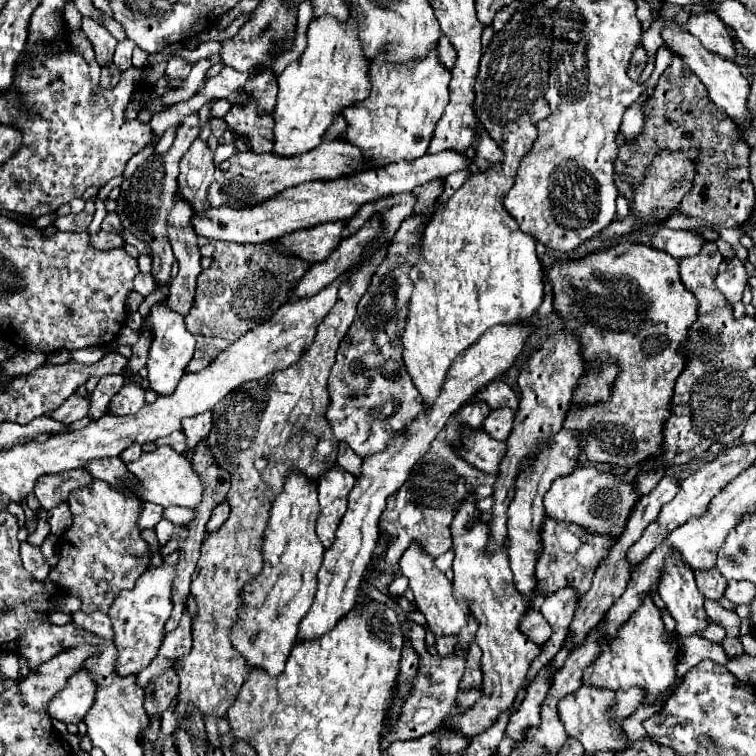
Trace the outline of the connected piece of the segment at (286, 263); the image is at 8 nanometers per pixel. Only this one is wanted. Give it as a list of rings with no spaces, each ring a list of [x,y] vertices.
[[[213,242],[215,262],[197,278],[197,294],[185,326],[195,336],[195,356],[191,364],[211,364],[221,348],[227,348],[243,332],[263,324],[271,310],[277,312],[287,302],[289,290],[301,280],[309,264],[295,258],[277,254],[271,244],[233,244]]]

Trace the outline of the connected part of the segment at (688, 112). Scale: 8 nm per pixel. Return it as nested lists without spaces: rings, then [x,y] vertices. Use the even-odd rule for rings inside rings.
[[[673,56],[673,64],[661,74],[653,96],[647,100],[645,104],[645,112],[649,112],[649,116],[645,116],[645,128],[641,130],[641,136],[637,136],[637,140],[633,140],[633,144],[623,144],[619,148],[617,160],[615,160],[615,172],[629,182],[633,188],[643,180],[643,172],[649,166],[649,162],[653,160],[653,156],[661,150],[661,148],[669,148],[669,150],[689,150],[691,146],[699,148],[699,160],[697,160],[697,178],[693,184],[693,190],[683,198],[679,210],[685,216],[697,216],[701,220],[705,220],[707,224],[719,224],[725,228],[737,228],[741,226],[749,214],[753,212],[755,206],[755,190],[749,184],[749,146],[745,140],[739,138],[737,128],[733,126],[733,120],[729,120],[729,116],[725,116],[725,112],[721,112],[707,96],[707,88],[701,84],[701,80],[697,80],[697,76],[689,70],[683,68],[683,62]]]

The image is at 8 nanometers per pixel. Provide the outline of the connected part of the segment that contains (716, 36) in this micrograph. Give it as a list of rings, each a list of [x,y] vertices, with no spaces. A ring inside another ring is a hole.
[[[713,12],[693,14],[687,20],[687,30],[693,36],[697,36],[707,50],[711,50],[719,56],[725,56],[729,60],[733,60],[737,56],[733,40],[727,32],[727,26],[721,22],[721,18],[717,14],[713,14]]]

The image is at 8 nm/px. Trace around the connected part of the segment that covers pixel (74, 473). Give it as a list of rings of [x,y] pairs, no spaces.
[[[81,468],[69,470],[69,472],[57,472],[53,476],[41,476],[37,480],[33,492],[41,502],[43,510],[51,510],[67,500],[71,490],[77,490],[81,486],[87,486],[93,482],[93,476]]]

